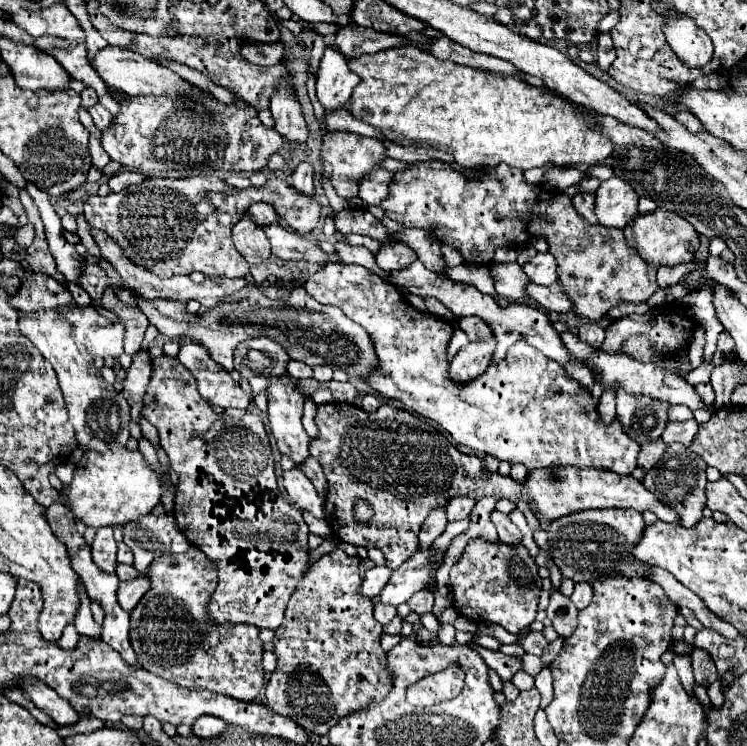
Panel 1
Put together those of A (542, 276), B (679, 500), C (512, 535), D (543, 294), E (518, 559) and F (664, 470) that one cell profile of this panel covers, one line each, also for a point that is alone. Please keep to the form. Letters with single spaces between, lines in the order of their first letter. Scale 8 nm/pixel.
A
B F
C
D
E

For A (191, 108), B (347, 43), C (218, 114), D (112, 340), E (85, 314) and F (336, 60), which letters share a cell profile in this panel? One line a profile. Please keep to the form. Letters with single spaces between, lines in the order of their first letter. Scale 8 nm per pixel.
A C
B
D E
F

